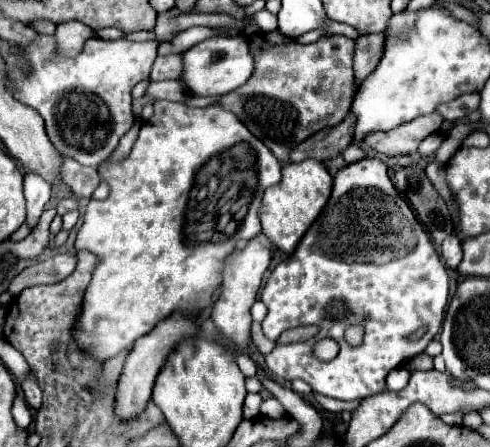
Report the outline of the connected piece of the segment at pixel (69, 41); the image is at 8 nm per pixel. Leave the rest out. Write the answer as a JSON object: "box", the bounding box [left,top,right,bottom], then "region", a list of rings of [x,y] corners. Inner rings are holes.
{"box":[55,22,95,56],"region":[[[63,22],[57,26],[57,32],[55,32],[55,38],[61,46],[59,50],[63,50],[65,56],[79,54],[85,40],[89,40],[91,36],[95,36],[95,32],[81,22]]]}

